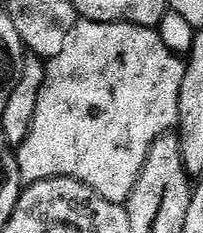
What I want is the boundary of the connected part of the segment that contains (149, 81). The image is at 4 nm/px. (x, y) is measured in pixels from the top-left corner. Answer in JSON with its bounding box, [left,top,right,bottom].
[17,18,186,204]

